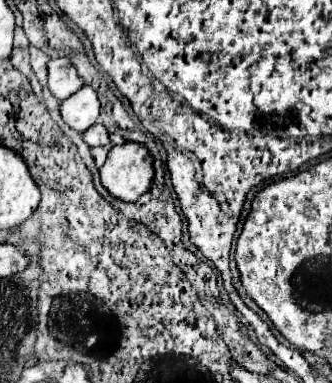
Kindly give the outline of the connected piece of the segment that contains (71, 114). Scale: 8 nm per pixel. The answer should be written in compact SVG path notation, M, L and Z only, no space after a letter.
M83 85L77 93L61 103L61 115L65 123L77 131L87 131L99 119L99 99L91 85Z

